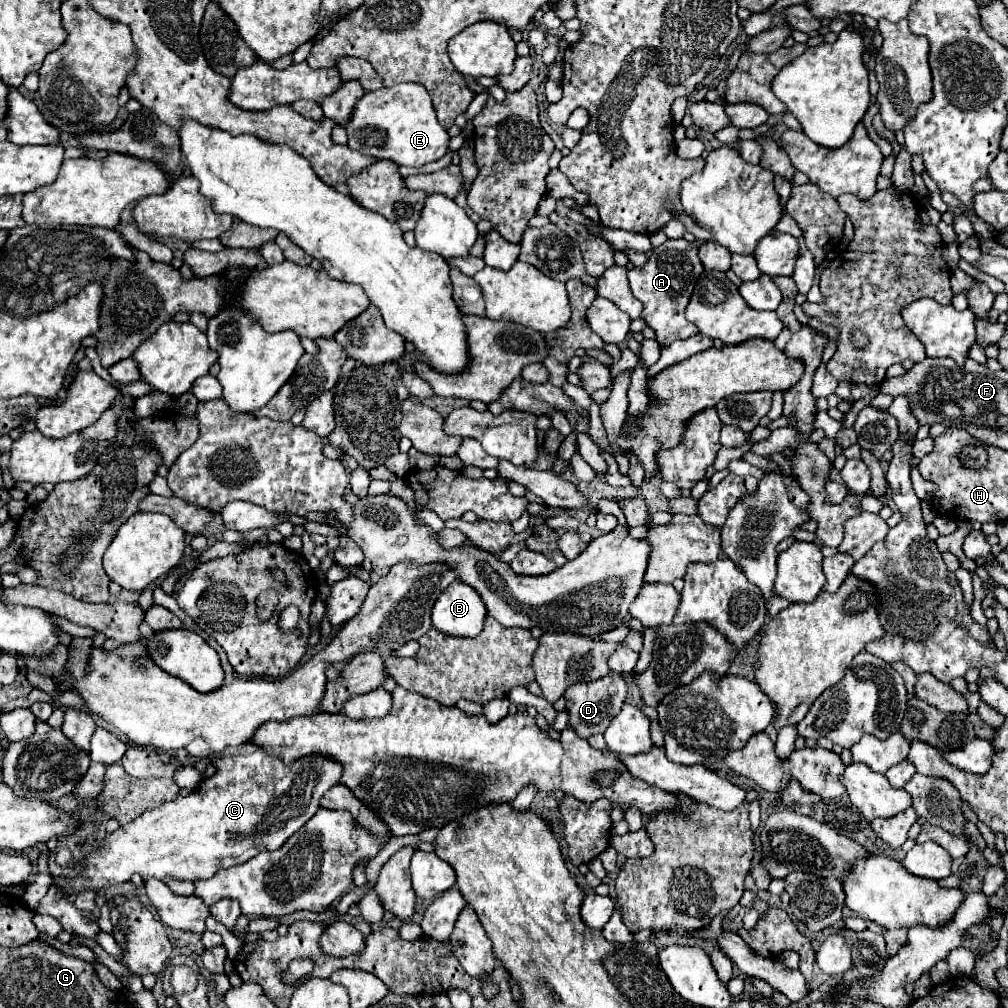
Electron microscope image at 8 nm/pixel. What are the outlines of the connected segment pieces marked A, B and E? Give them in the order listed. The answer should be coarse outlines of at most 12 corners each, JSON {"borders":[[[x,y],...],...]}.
{"borders":[[[686,239],[628,271],[660,347],[698,333],[684,311],[704,267]],[[454,581],[432,609],[434,629],[454,637],[482,631],[486,607]],[[400,83],[366,93],[348,145],[374,159],[424,167],[448,133],[428,91]]]}

